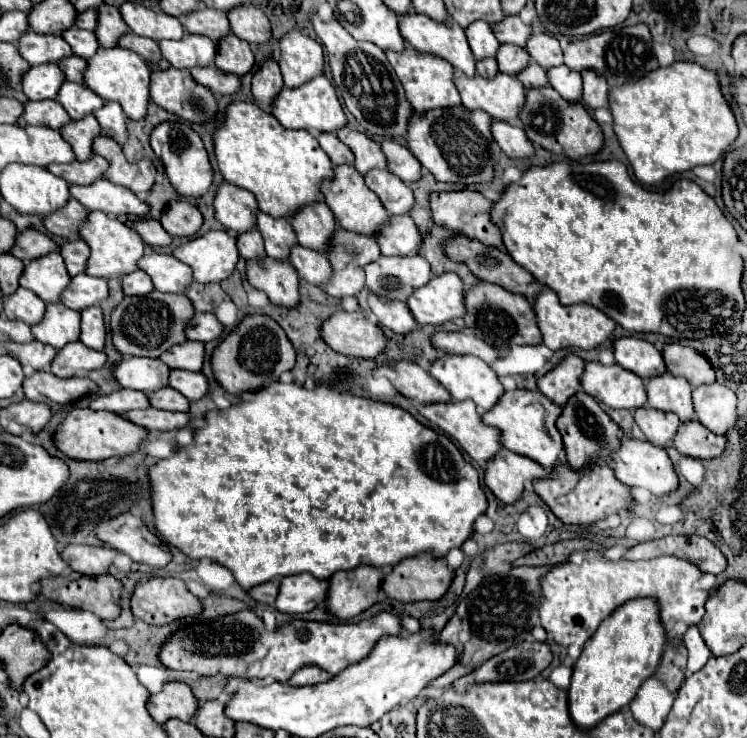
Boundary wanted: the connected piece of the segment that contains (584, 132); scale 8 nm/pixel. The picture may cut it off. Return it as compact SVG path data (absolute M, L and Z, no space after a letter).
M550 85L526 89L526 103L520 109L520 121L532 143L538 143L548 151L574 161L598 153L604 143L600 125L586 113L586 109L580 103L568 103Z

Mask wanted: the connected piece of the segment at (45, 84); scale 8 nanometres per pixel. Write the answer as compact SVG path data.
M54 63L30 67L22 75L22 91L28 99L56 99L62 83L64 73Z

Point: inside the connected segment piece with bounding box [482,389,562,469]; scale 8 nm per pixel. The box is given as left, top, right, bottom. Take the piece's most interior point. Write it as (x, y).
(519, 416)

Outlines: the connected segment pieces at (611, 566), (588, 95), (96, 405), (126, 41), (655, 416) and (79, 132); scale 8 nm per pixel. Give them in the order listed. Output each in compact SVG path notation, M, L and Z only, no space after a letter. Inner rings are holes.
M594 555L594 557L586 557L580 565L574 565L570 561L564 561L562 565L554 565L544 579L540 581L542 587L542 597L540 597L540 621L542 627L554 637L556 643L570 647L570 645L578 645L582 647L592 633L596 631L596 627L622 603L626 603L628 599L636 599L636 597L656 597L660 603L660 617L662 623L666 627L666 631L672 631L674 623L678 619L682 619L686 625L698 625L698 621L704 617L704 603L710 597L712 591L700 591L694 587L694 581L700 579L702 573L700 569L684 559L676 559L676 557L658 557L652 561L642 561L642 563L634 563L630 559L618 559L618 561L610 561L602 555Z
M582 71L582 81L584 81L584 95L582 101L590 105L592 109L596 107L608 107L608 83L602 75L596 75L596 71Z
M118 389L108 395L98 395L90 401L90 409L94 411L112 411L112 413L126 413L130 409L146 409L148 397L142 391L134 389Z
M132 31L118 39L118 47L130 49L130 51L142 55L146 61L152 61L152 63L158 63L162 59L162 53L160 53L160 47L158 47L156 41L152 41L148 37L140 37Z
M652 407L634 409L634 419L636 419L636 425L642 429L642 433L646 435L646 439L658 447L670 445L672 437L680 427L678 415L656 411Z
M86 115L84 119L70 121L60 129L60 135L66 143L72 145L72 151L78 161L86 161L92 155L92 141L96 135L100 135L100 125L92 115Z

